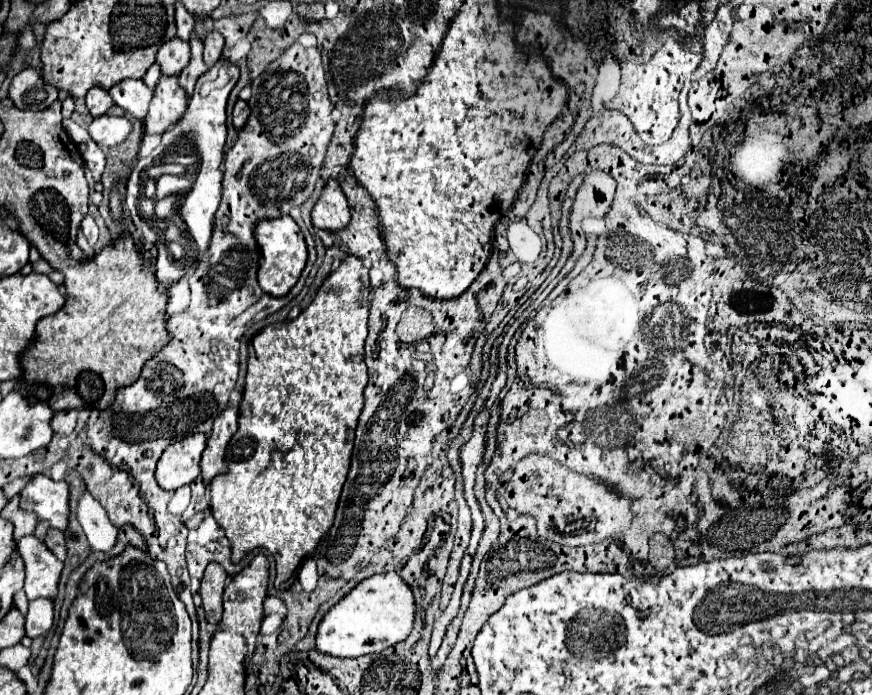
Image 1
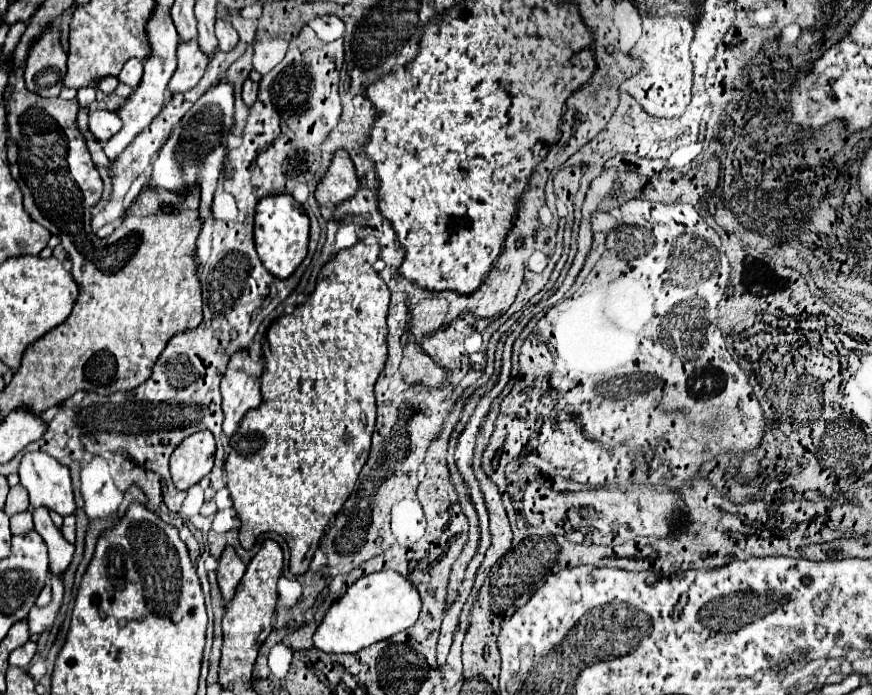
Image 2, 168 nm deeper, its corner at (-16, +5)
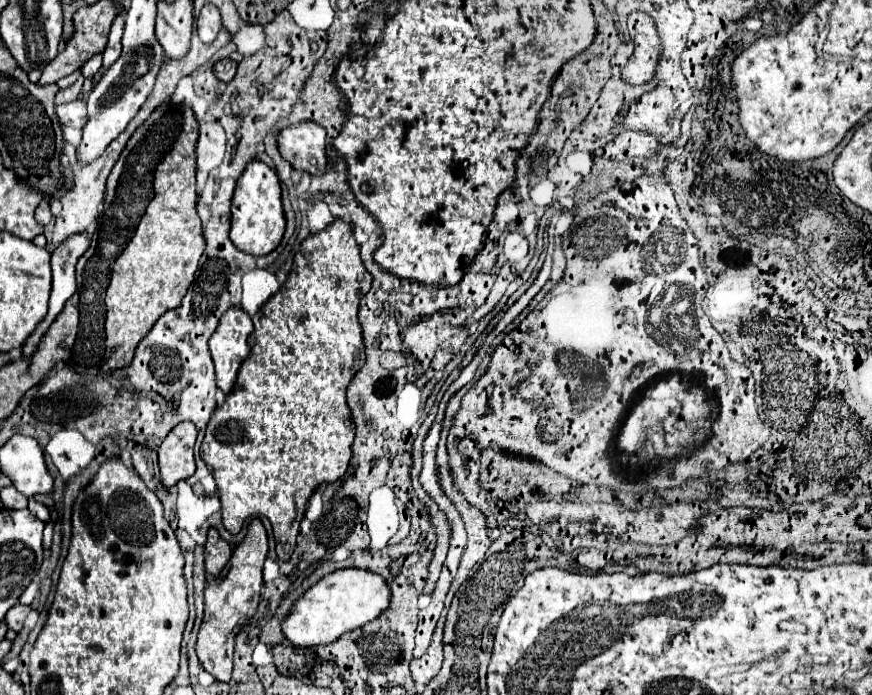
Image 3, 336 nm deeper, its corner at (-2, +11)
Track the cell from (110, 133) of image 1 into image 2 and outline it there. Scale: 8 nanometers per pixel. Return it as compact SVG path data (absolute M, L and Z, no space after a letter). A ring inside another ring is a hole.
M98 109L90 113L88 119L90 131L100 139L100 141L108 141L112 135L116 135L116 131L120 131L122 123L120 117L114 111L106 111L106 109Z

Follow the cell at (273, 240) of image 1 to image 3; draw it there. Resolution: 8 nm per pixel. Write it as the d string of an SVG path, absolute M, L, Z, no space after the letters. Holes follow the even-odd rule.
M254 159L236 181L234 197L232 197L232 225L230 225L230 239L232 243L250 255L268 255L274 251L284 235L286 219L282 209L280 197L280 179L274 169L266 163Z

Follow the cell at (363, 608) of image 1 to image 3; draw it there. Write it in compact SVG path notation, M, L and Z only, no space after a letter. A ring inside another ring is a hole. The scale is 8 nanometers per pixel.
M364 569L334 571L314 583L302 597L298 597L282 621L282 633L288 643L296 647L314 647L336 641L342 633L366 625L376 619L390 605L390 589L386 581Z

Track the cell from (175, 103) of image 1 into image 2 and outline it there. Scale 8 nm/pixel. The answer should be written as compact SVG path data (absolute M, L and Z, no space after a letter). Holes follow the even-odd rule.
M196 39L190 43L180 41L176 55L178 55L178 69L168 83L168 91L172 95L180 91L190 91L192 87L196 87L196 83L200 83L208 65L208 59L200 51Z

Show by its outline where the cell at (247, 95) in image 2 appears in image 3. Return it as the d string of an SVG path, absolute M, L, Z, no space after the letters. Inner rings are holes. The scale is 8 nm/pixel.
M222 59L214 65L214 75L224 83L228 83L234 77L234 73L236 73L236 61L232 59Z

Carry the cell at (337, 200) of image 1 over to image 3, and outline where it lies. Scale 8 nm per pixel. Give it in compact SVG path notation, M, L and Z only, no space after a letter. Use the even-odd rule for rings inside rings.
M300 121L278 131L278 151L294 169L312 175L326 171L326 131L314 121Z

